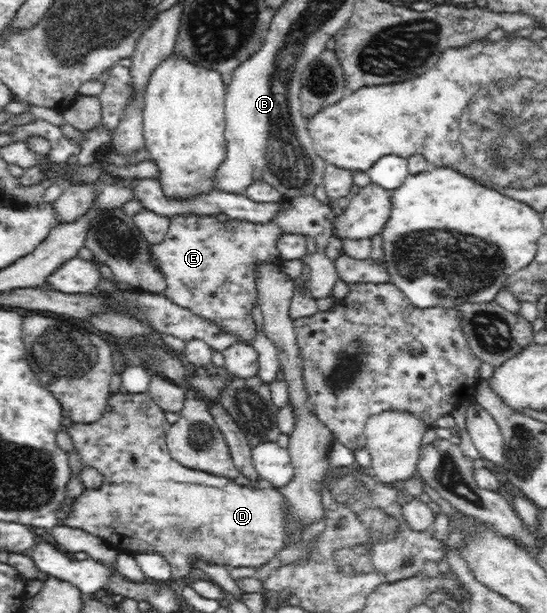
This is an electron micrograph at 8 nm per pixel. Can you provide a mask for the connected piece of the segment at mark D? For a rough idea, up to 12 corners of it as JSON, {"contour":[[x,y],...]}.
{"contour":[[148,392],[68,434],[100,490],[66,525],[258,568],[301,542],[271,486],[182,466]]}

